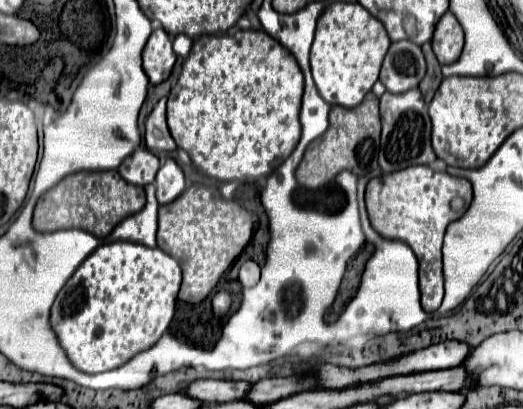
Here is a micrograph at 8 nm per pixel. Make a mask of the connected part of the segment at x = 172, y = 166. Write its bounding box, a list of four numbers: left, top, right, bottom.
[154,158,186,204]

